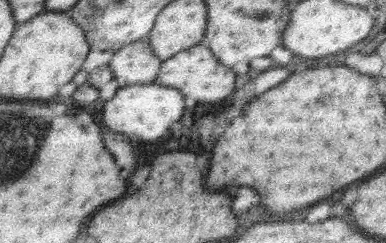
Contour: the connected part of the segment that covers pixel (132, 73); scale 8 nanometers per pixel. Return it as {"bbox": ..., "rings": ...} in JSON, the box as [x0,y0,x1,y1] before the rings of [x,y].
{"bbox":[107,40,162,87],"rings":[[[142,40],[122,46],[107,64],[120,87],[155,82],[161,65],[162,60]]]}

